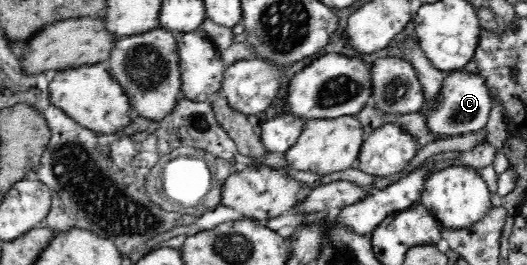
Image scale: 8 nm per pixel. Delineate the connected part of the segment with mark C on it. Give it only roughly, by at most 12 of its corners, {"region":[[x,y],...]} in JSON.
{"region":[[449,72],[429,128],[459,136],[485,128],[492,92],[480,72]]}

